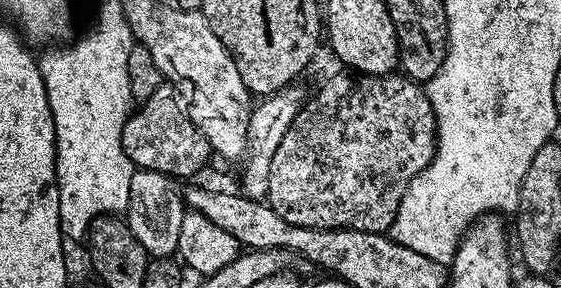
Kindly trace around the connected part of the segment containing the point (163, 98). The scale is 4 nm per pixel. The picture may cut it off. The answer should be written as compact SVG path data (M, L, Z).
M163 83L152 91L152 99L141 102L124 123L122 146L128 159L139 169L151 169L175 179L193 178L194 173L208 165L212 150L208 139L190 121L174 86Z

